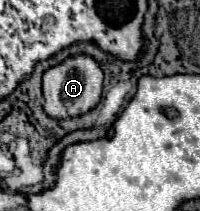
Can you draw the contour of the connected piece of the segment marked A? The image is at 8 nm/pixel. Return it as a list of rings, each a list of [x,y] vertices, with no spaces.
[[[87,56],[67,58],[63,64],[49,68],[43,74],[43,96],[45,96],[43,110],[49,118],[55,120],[75,118],[93,110],[101,100],[101,92],[103,92],[103,72],[99,64]]]

